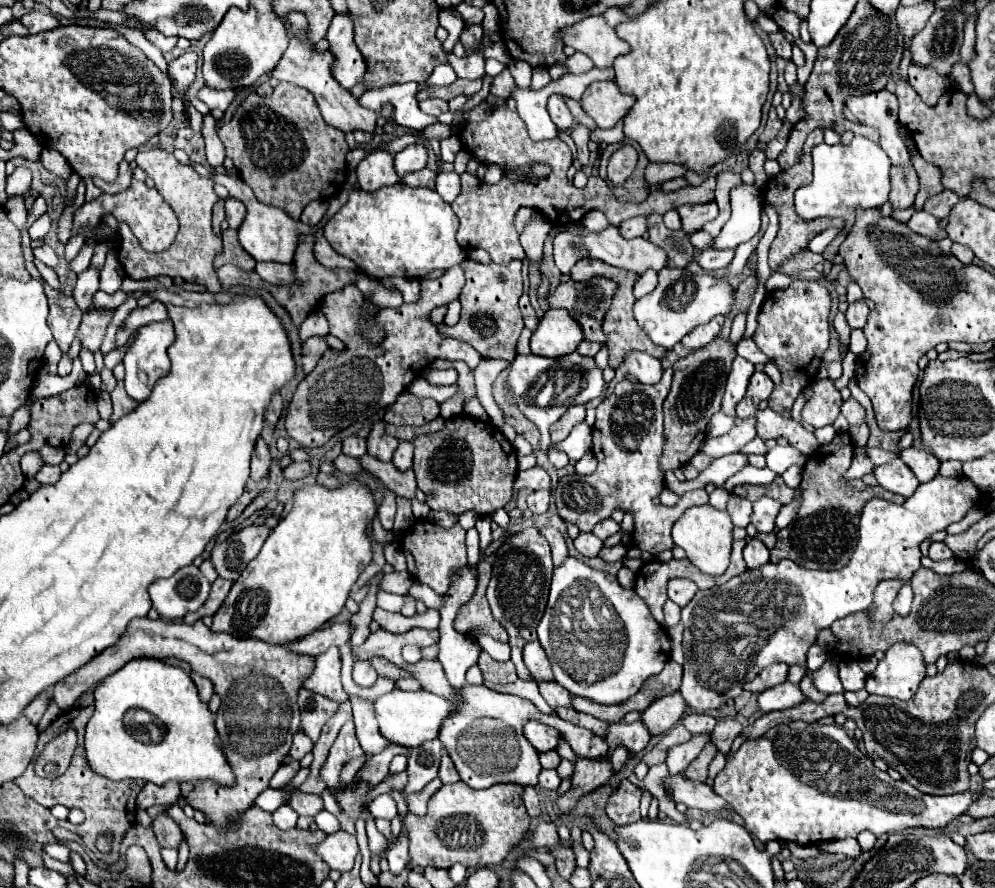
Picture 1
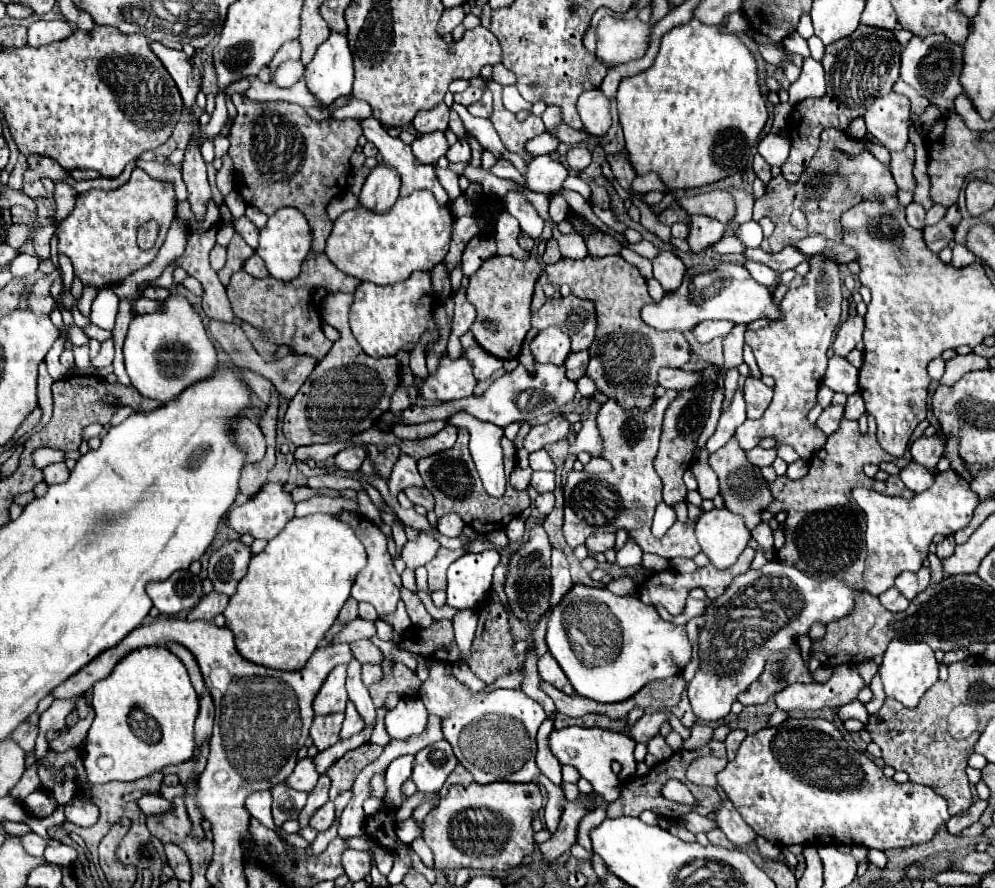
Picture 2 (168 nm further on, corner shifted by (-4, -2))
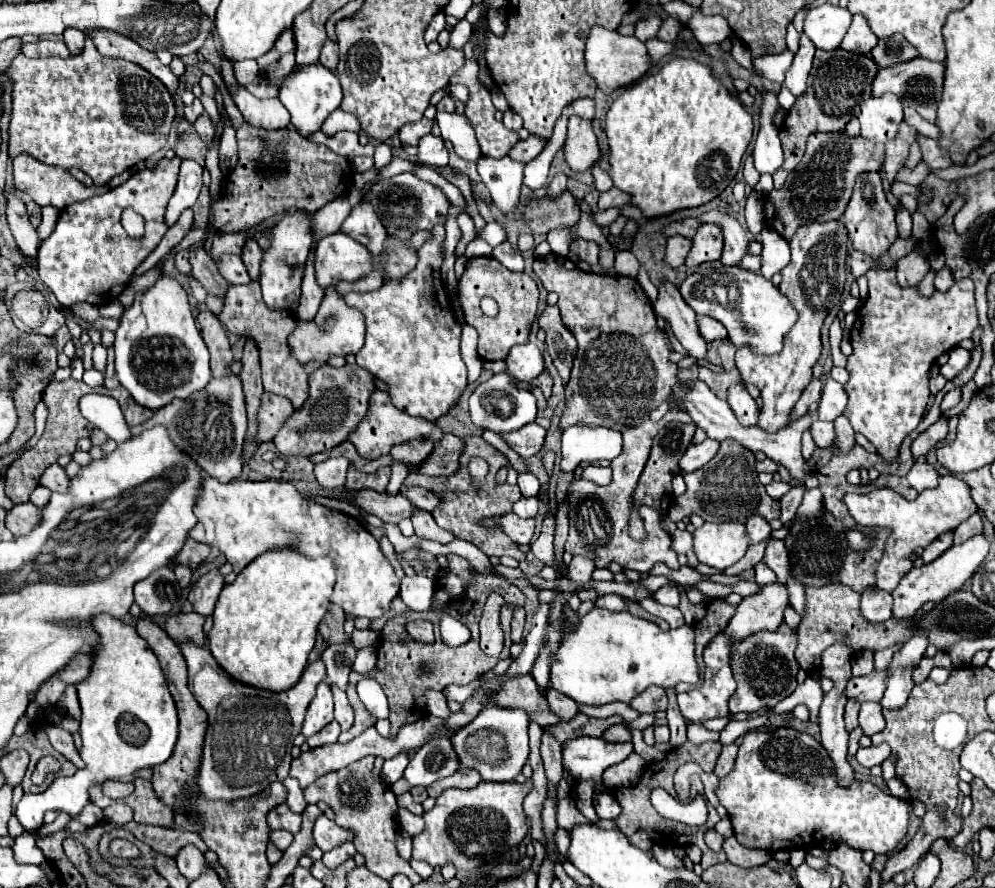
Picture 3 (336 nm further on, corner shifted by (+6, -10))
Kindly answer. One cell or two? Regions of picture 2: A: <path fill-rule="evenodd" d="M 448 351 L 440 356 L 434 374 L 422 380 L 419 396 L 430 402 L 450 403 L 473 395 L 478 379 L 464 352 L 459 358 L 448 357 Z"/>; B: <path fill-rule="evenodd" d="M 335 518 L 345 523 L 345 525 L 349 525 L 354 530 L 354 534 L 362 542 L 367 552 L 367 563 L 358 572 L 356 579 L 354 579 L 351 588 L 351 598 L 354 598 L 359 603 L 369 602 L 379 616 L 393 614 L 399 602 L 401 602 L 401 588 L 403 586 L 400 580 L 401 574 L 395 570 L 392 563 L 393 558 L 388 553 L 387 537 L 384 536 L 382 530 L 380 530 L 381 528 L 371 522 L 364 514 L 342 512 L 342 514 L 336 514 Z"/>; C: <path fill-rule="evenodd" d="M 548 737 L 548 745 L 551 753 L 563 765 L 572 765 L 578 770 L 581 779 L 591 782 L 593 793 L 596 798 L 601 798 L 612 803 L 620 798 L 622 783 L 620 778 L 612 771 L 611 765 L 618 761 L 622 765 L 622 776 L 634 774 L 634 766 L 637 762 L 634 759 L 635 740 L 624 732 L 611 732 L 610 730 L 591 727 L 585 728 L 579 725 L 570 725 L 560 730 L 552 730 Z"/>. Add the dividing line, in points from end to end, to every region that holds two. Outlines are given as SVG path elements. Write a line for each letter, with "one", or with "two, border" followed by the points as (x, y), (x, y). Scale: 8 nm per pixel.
A: one
B: one
C: one

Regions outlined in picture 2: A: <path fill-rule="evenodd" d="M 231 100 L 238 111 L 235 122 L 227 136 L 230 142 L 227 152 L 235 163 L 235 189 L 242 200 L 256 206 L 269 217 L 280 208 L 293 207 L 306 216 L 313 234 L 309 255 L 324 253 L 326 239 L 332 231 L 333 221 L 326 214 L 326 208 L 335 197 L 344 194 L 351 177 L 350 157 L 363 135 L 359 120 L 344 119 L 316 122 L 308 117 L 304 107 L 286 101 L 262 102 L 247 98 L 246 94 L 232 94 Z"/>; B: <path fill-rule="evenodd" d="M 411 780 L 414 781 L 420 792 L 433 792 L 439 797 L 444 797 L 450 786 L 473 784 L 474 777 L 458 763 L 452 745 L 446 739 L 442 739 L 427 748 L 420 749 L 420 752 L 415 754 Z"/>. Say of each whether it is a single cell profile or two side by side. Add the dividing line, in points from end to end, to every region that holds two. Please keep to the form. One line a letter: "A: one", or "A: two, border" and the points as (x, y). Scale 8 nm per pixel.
A: one
B: two, border (458, 763), (443, 781), (437, 793)

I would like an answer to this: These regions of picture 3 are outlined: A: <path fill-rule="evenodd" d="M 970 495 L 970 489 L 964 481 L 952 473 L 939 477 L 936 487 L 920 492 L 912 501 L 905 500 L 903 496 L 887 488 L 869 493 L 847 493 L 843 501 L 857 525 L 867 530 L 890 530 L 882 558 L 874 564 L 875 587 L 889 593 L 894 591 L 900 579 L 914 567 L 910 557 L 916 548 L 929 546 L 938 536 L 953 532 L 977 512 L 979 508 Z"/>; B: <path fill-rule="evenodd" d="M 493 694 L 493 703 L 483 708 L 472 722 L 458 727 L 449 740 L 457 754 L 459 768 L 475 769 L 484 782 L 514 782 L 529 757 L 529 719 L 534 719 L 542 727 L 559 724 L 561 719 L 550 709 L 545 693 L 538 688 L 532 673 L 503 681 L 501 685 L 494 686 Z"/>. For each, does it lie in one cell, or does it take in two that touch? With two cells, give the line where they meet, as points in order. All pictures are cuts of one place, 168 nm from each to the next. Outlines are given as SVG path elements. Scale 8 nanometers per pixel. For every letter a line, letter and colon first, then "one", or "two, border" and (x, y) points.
A: one
B: two, border (493, 703), (505, 707), (522, 708), (530, 717)

